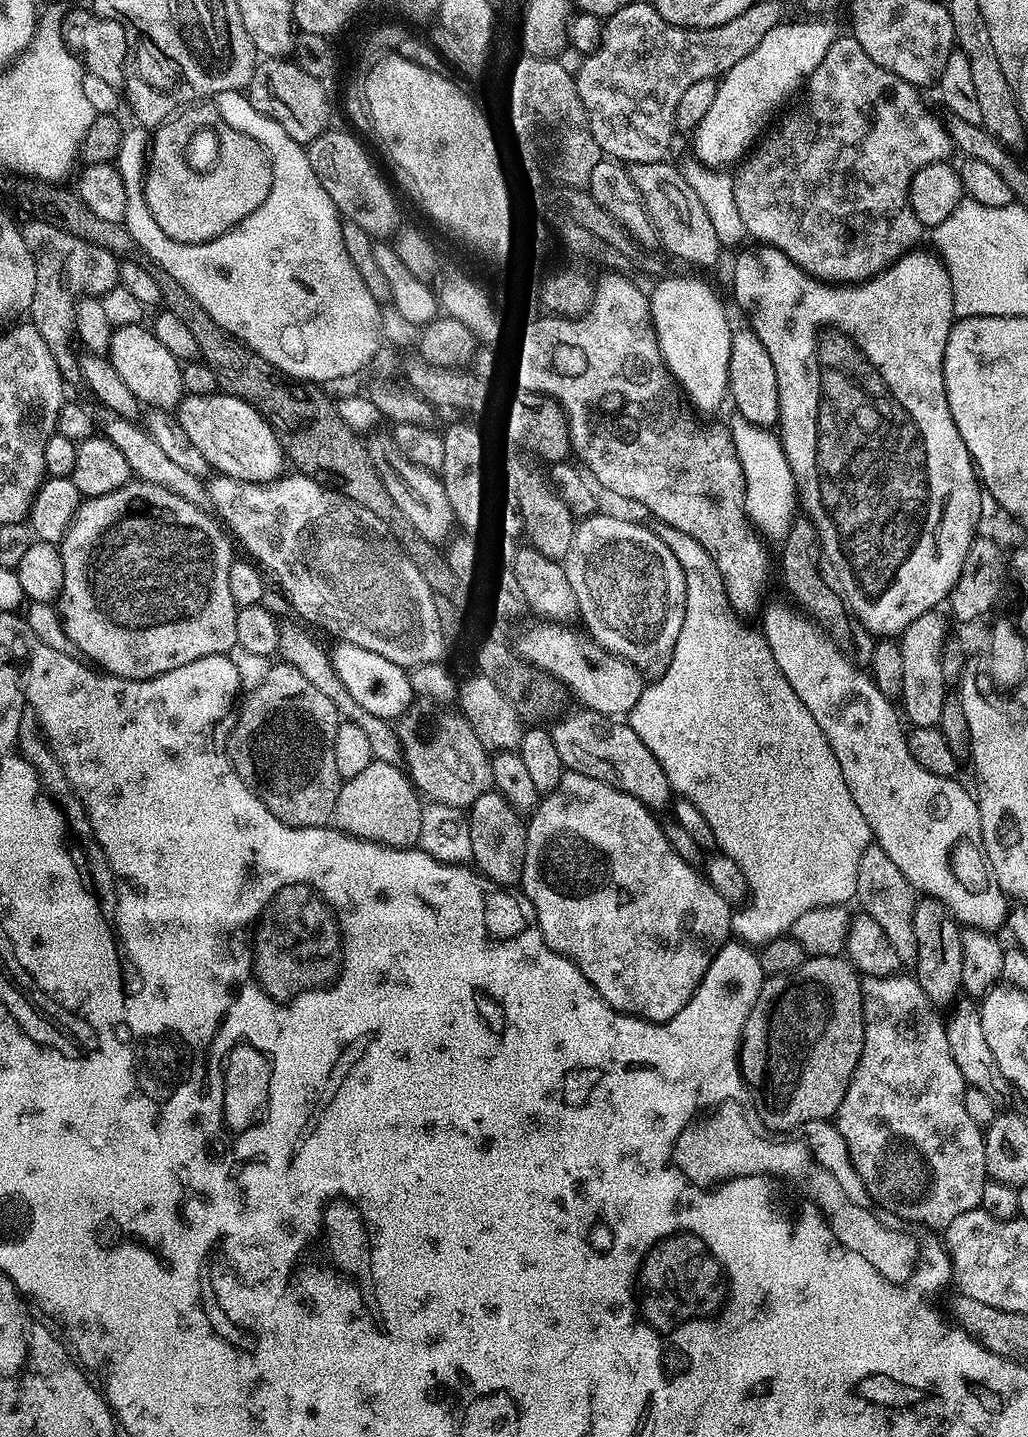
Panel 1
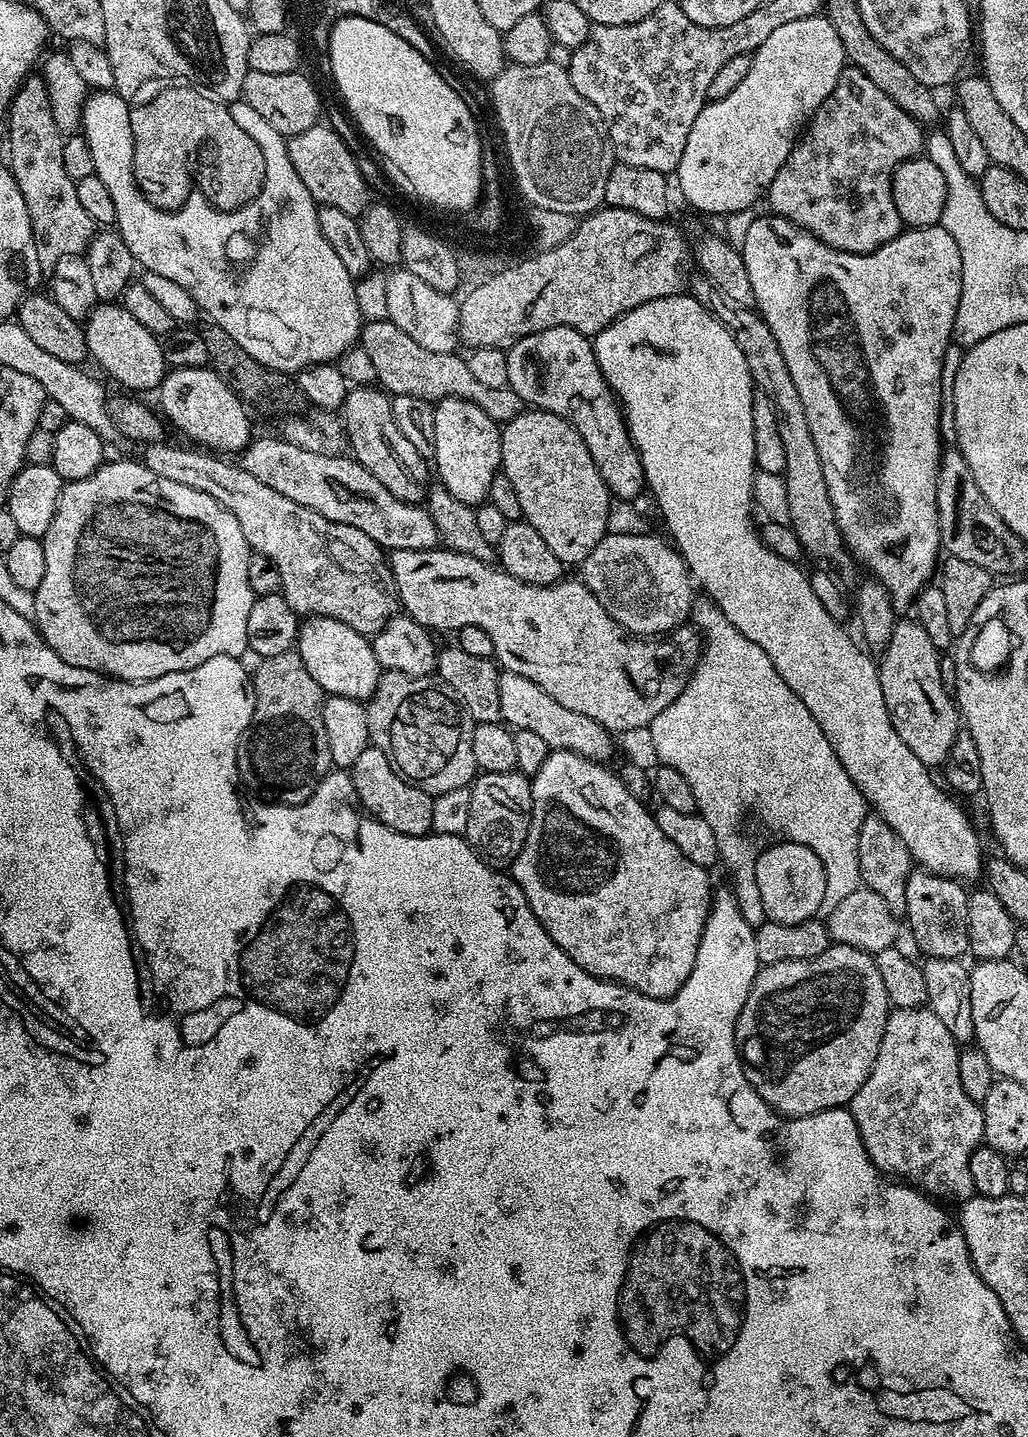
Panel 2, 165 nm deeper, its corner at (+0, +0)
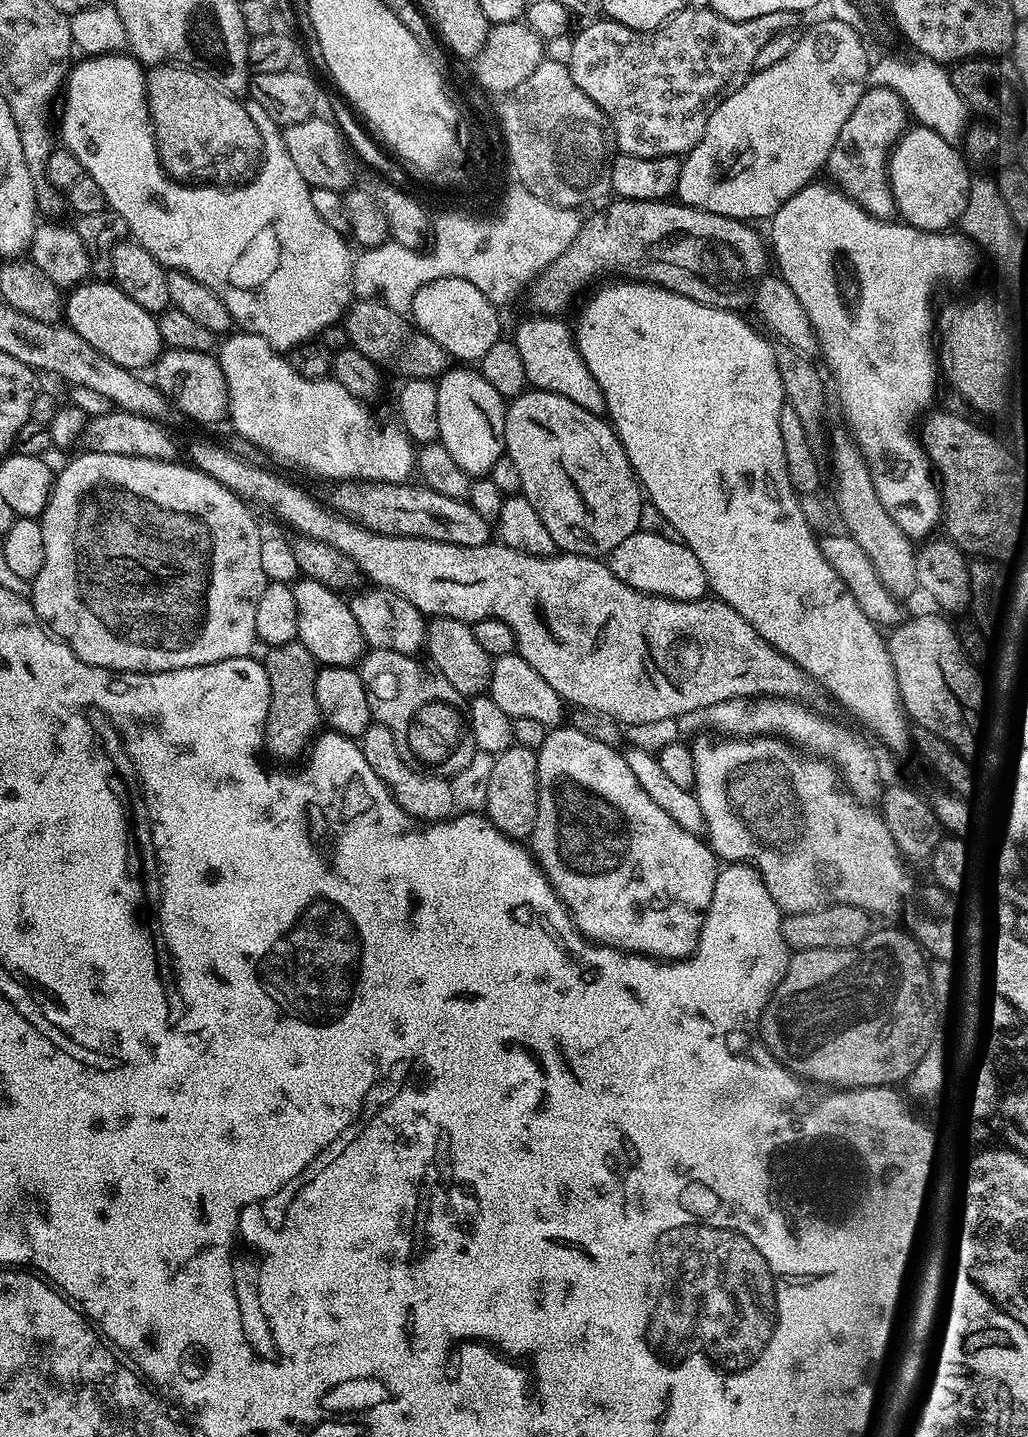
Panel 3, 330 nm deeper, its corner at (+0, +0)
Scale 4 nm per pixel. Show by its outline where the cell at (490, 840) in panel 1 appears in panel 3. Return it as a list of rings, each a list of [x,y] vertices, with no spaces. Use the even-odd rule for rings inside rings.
[[[513,743],[506,751],[495,753],[482,808],[502,834],[511,836],[517,842],[531,837],[533,818],[536,817],[536,754],[533,749]]]

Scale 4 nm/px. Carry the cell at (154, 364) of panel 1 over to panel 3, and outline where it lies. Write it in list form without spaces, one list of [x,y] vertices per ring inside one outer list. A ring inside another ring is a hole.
[[[80,282],[67,293],[62,304],[62,316],[67,327],[73,328],[98,354],[110,358],[118,366],[129,370],[144,370],[147,366],[155,365],[162,345],[156,316],[142,310],[138,302],[133,300],[120,289],[115,282],[108,284],[88,284]]]

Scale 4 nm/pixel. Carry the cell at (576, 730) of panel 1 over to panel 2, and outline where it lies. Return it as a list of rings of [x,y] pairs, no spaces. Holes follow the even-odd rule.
[[[501,671],[498,682],[498,699],[502,702],[501,721],[513,729],[531,730],[540,735],[550,750],[557,752],[573,752],[597,762],[608,762],[612,756],[613,733],[603,728],[594,718],[586,718],[586,714],[578,714],[578,710],[566,710],[559,702],[554,702],[546,690],[542,690],[530,678],[522,678],[522,674]]]

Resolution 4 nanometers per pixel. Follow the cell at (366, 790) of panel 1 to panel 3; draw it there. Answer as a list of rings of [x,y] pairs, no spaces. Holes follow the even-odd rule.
[[[383,722],[368,725],[362,737],[362,747],[366,762],[370,762],[370,770],[378,774],[378,778],[388,787],[389,794],[398,802],[398,806],[407,816],[417,822],[435,822],[447,820],[457,807],[454,802],[451,783],[440,774],[429,774],[423,770],[410,767],[398,754],[398,746],[394,746],[394,734]]]

